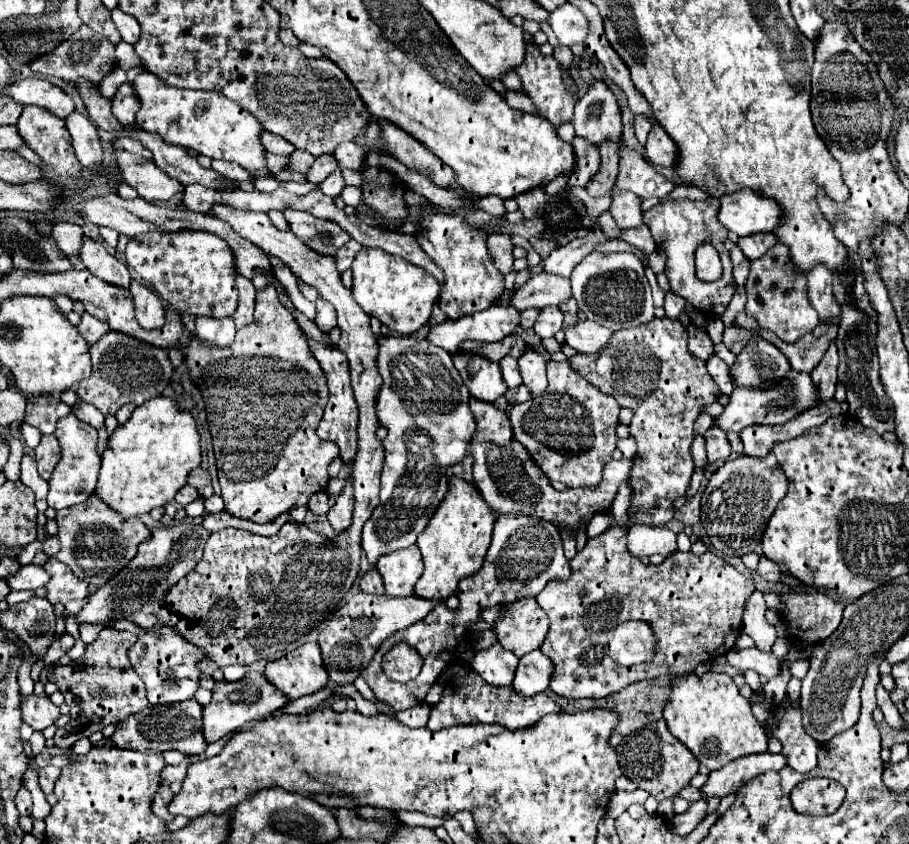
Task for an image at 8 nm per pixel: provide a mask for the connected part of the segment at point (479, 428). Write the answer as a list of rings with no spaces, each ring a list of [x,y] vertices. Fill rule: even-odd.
[[[470,396],[470,410],[476,420],[476,432],[472,438],[472,458],[474,458],[474,484],[484,496],[486,504],[496,514],[534,514],[538,518],[546,518],[554,522],[560,530],[568,528],[574,534],[578,532],[578,524],[584,518],[586,522],[602,508],[610,508],[620,482],[628,480],[632,460],[610,460],[604,468],[602,486],[598,490],[564,490],[558,492],[550,486],[548,478],[532,464],[528,450],[514,438],[510,420],[504,410],[498,410],[490,402],[482,402]]]

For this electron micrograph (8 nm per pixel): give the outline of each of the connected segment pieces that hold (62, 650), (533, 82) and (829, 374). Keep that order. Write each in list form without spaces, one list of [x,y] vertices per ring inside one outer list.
[[[65,632],[63,636],[54,640],[54,642],[50,646],[50,652],[46,654],[46,658],[42,658],[44,662],[36,662],[36,666],[34,666],[34,670],[32,670],[32,678],[36,680],[38,676],[40,676],[40,672],[42,672],[42,668],[48,668],[48,666],[52,666],[58,658],[62,658],[70,650],[75,641],[70,641],[70,634]]]
[[[526,34],[526,42],[528,42],[528,52],[526,52],[526,60],[524,64],[516,70],[516,74],[520,76],[526,94],[532,98],[532,102],[536,104],[536,108],[540,110],[542,116],[546,116],[554,126],[560,126],[564,122],[570,122],[572,118],[572,110],[574,110],[574,102],[576,98],[572,98],[564,86],[564,80],[560,76],[560,66],[554,60],[554,56],[542,56],[538,46],[532,42],[532,38]]]
[[[834,342],[826,350],[822,362],[810,372],[814,386],[818,388],[818,402],[828,402],[834,398],[834,388],[836,388],[836,368],[838,368],[838,352]]]

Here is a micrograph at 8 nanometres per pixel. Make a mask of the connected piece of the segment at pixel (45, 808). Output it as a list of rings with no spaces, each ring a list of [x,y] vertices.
[[[34,784],[30,788],[32,792],[32,800],[34,800],[34,810],[32,810],[32,818],[38,818],[38,820],[44,820],[50,812],[50,804],[46,802],[46,796],[42,794],[42,790],[38,788],[38,784]]]

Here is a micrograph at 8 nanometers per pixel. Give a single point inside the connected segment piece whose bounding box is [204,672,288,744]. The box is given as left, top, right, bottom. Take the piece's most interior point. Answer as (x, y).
(234, 703)

